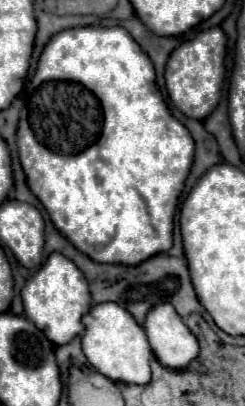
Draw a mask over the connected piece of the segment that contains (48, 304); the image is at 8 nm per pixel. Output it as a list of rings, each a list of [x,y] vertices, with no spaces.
[[[54,252],[22,288],[22,302],[26,318],[32,320],[36,328],[40,328],[48,336],[50,342],[62,346],[84,332],[82,316],[90,310],[88,282],[72,260]]]

